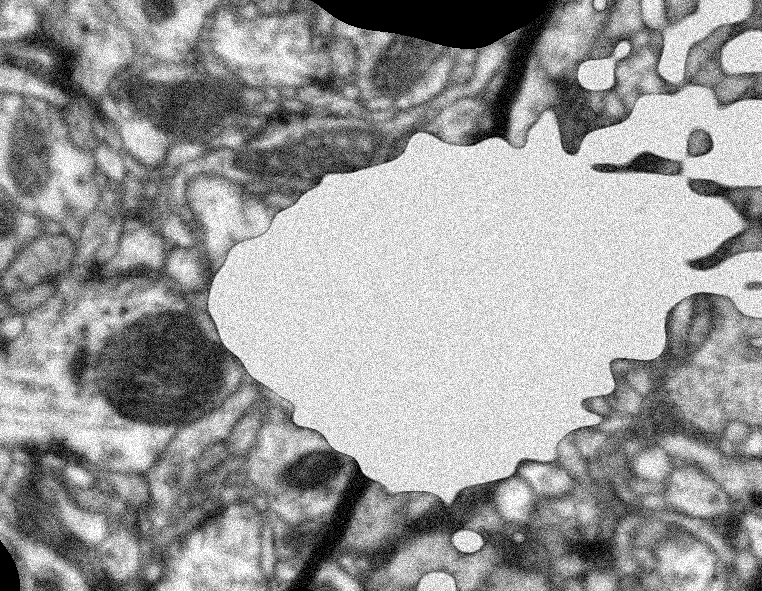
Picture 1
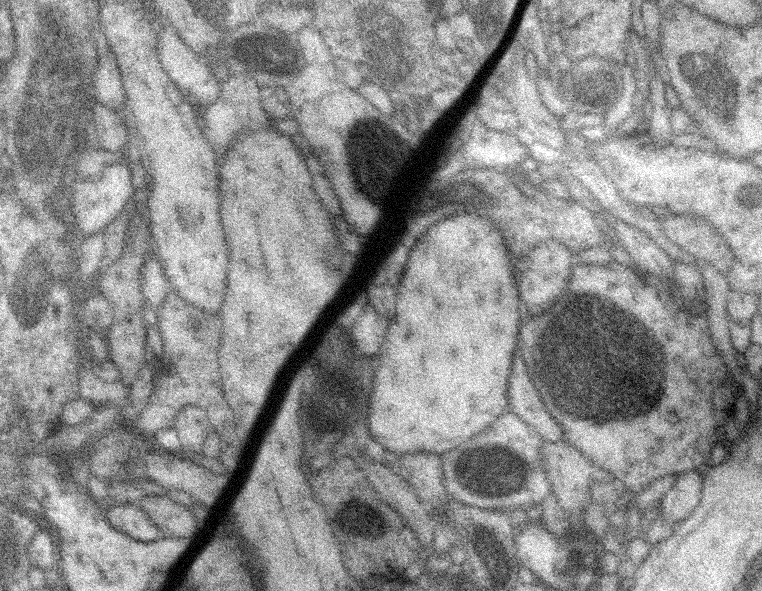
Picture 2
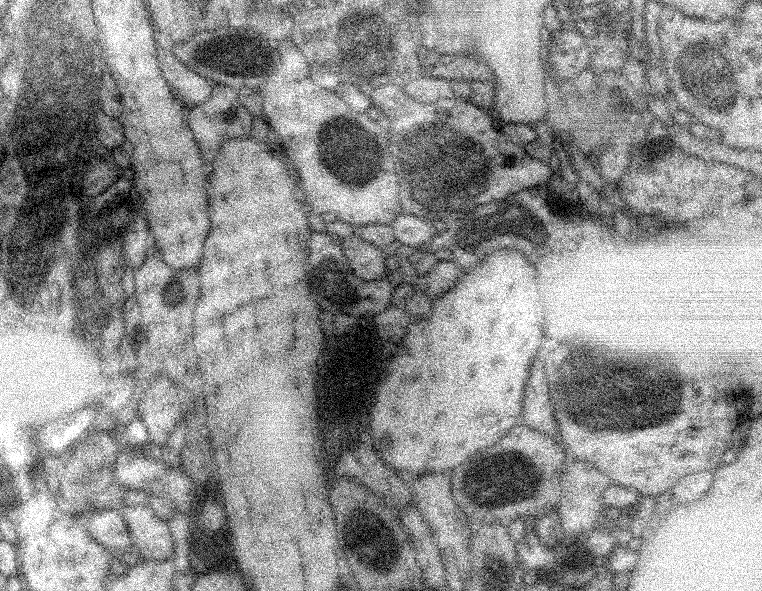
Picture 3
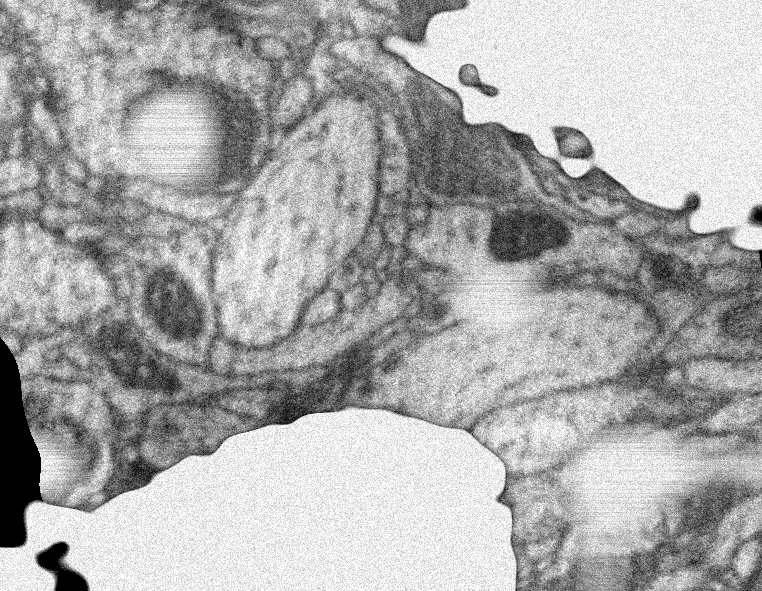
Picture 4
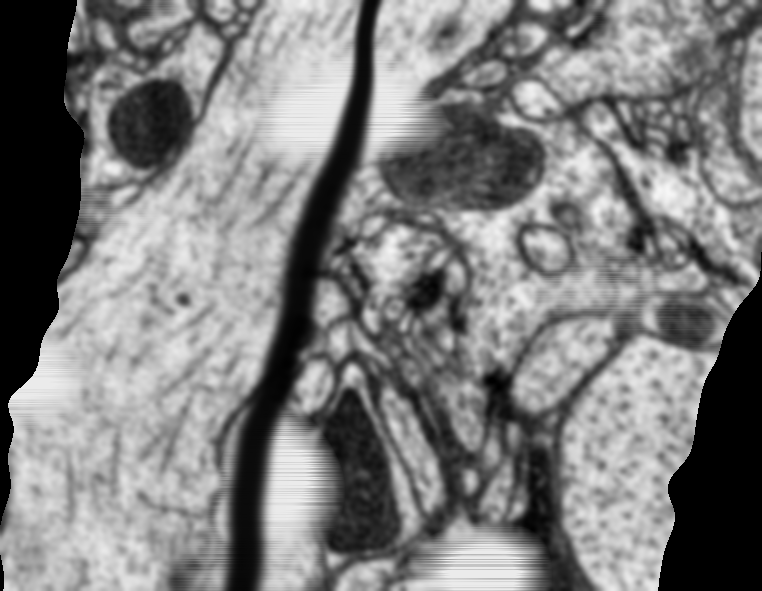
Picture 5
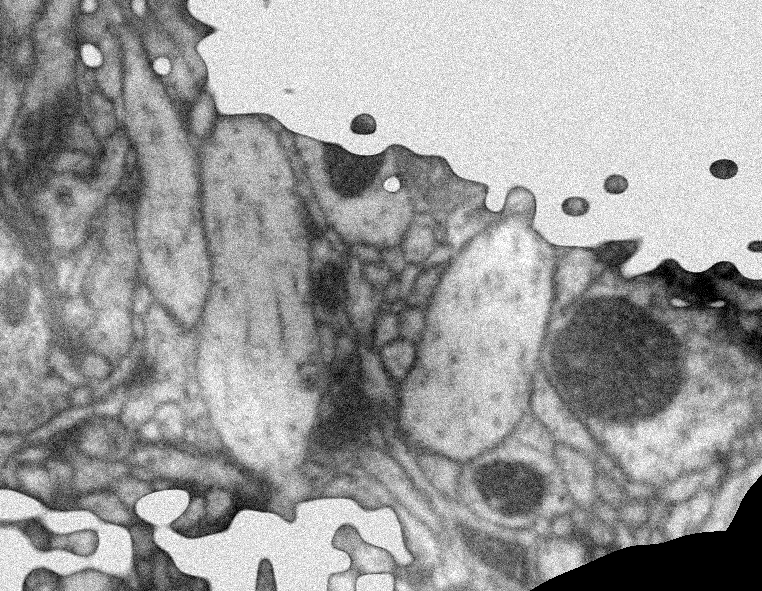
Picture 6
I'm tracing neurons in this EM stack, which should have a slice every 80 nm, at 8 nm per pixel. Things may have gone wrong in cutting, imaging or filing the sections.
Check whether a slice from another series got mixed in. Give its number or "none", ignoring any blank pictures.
5

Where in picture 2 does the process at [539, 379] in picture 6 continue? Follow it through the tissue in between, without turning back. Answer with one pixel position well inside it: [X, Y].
[524, 401]

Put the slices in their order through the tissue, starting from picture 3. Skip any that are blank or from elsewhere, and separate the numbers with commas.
3, 2, 6, 4, 1

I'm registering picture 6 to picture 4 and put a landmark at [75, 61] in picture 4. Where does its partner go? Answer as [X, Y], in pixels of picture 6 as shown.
[742, 404]

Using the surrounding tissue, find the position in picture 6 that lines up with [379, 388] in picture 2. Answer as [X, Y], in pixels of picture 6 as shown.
[399, 408]

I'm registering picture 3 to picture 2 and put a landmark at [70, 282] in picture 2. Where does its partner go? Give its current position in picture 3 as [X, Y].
[62, 257]

